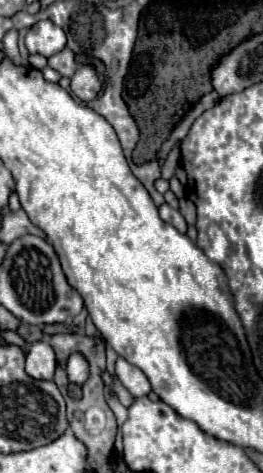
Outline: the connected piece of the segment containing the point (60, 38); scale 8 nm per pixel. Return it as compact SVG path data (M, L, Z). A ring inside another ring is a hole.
M40 21L28 31L26 47L30 53L52 57L66 47L66 33L58 25L52 25L52 21Z

